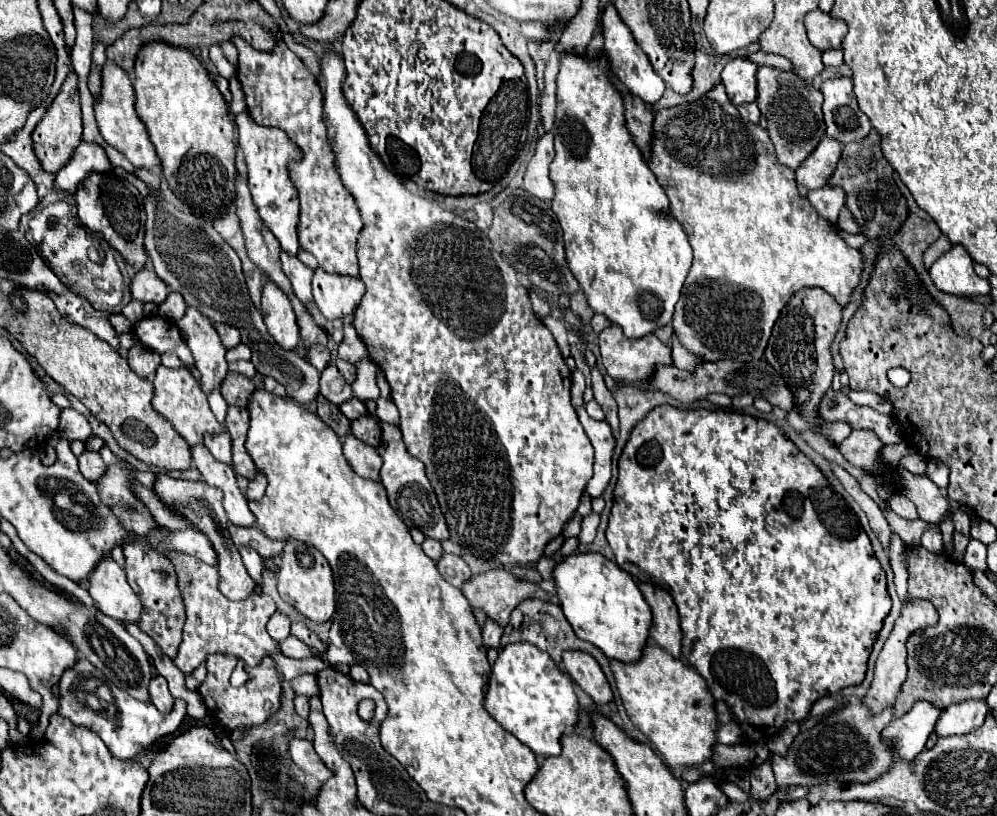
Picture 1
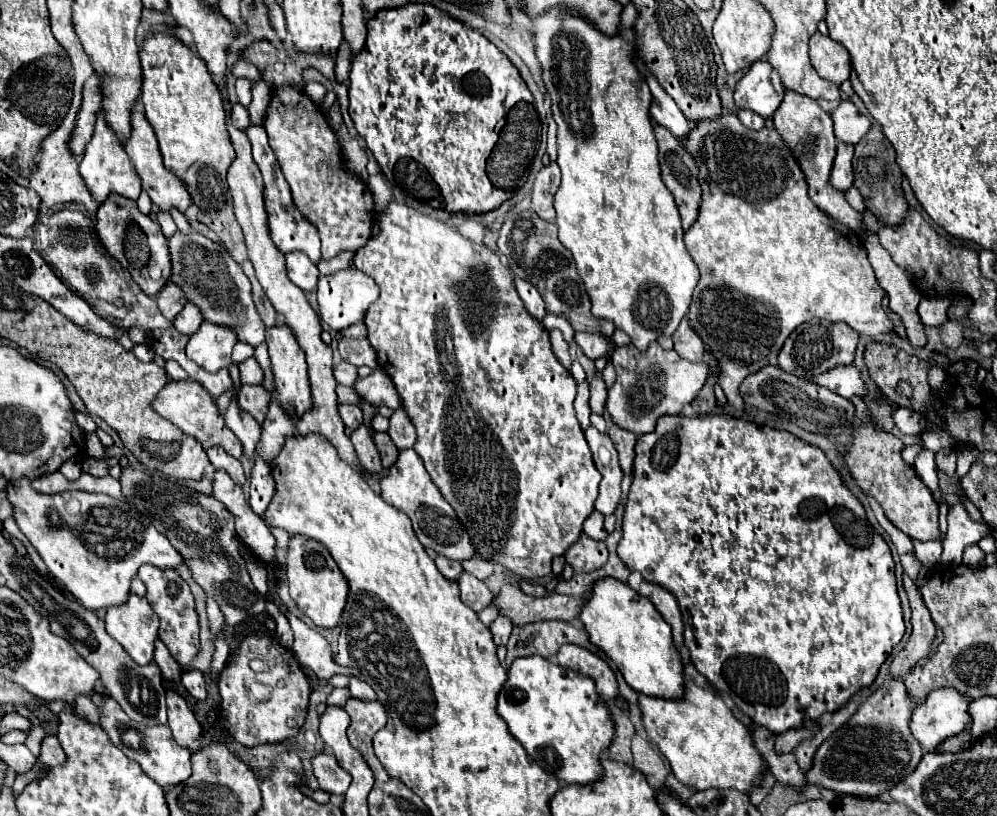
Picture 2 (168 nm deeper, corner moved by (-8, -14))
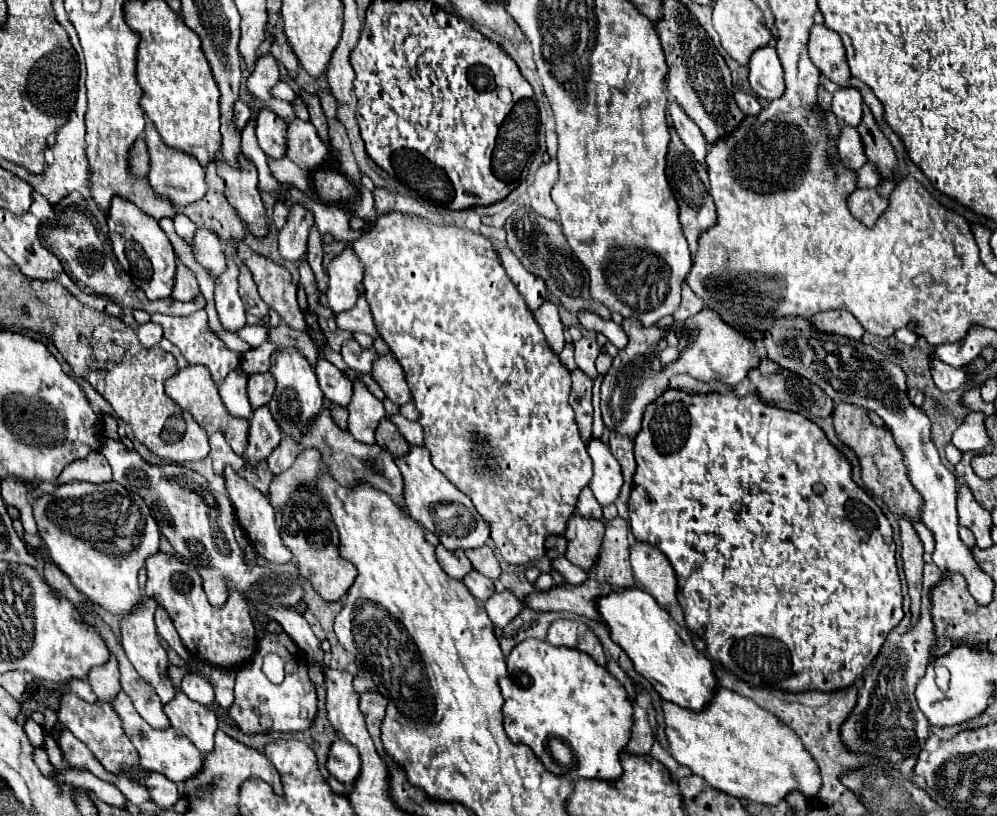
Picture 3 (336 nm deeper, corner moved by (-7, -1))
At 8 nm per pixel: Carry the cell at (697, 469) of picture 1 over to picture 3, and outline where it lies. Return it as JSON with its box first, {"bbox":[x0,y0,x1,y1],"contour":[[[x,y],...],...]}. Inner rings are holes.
{"bbox":[629,389,903,693],"contour":[[[667,389],[659,401],[645,409],[643,429],[635,437],[637,471],[633,475],[633,489],[629,497],[631,531],[637,541],[657,547],[673,565],[679,591],[677,599],[685,613],[687,629],[707,643],[707,657],[719,661],[737,679],[759,689],[783,689],[793,693],[823,691],[851,687],[875,655],[879,653],[885,637],[903,619],[901,581],[895,565],[893,527],[875,505],[875,501],[851,479],[851,465],[839,453],[825,433],[807,417],[765,405],[755,395],[737,397],[733,391],[687,395],[685,391]]]}

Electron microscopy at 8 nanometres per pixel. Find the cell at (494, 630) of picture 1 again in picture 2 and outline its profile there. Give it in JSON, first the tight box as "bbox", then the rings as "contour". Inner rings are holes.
{"bbox":[490,616,514,646],"contour":[[[498,616],[498,618],[490,624],[490,632],[492,632],[492,636],[494,636],[496,646],[504,646],[504,644],[508,642],[512,628],[514,628],[514,624],[512,624],[506,616]]]}

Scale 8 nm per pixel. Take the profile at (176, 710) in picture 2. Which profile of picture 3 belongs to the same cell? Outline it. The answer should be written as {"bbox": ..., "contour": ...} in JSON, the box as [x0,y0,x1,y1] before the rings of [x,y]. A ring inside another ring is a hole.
{"bbox":[165,691,217,753],"contour":[[[179,691],[165,705],[165,715],[171,727],[179,729],[199,751],[207,753],[213,749],[213,733],[217,731],[217,717],[213,711]]]}

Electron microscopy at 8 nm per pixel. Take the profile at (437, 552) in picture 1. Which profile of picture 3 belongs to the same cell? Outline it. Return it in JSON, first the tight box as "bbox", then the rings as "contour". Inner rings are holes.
{"bbox":[435,545,473,579],"contour":[[[437,545],[435,553],[437,553],[437,559],[439,559],[441,567],[445,569],[445,573],[451,575],[451,577],[455,577],[455,579],[463,579],[465,573],[469,573],[473,569],[471,563],[469,563],[469,559],[465,557],[465,553],[461,549],[449,551],[443,545]]]}

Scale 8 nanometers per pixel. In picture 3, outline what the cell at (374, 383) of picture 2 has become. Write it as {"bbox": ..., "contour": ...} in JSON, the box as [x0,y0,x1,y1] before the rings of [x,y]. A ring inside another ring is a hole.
{"bbox":[371,355,411,405],"contour":[[[381,355],[373,361],[371,377],[377,381],[377,385],[383,389],[383,393],[395,403],[395,405],[405,405],[411,401],[411,391],[407,387],[403,369],[399,369],[397,359],[389,355]]]}

